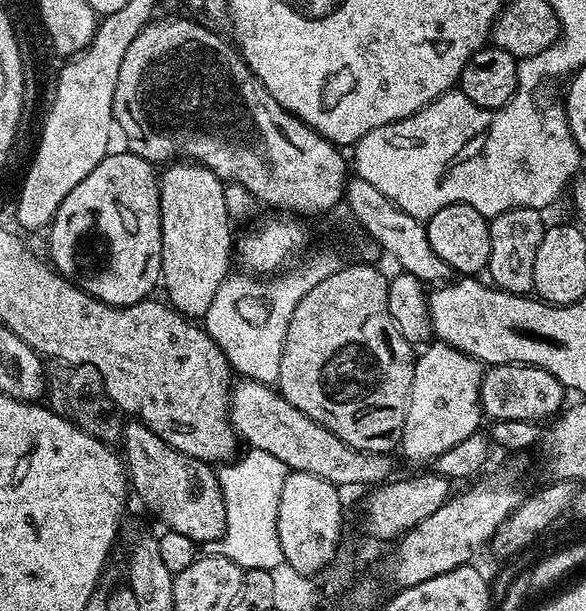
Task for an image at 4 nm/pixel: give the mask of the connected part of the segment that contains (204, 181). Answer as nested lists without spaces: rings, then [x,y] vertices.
[[[188,160],[166,165],[159,174],[160,285],[163,290],[165,286],[168,305],[190,320],[204,319],[219,284],[231,272],[229,258],[231,262],[235,254],[235,233],[224,200],[225,185],[215,172]]]

